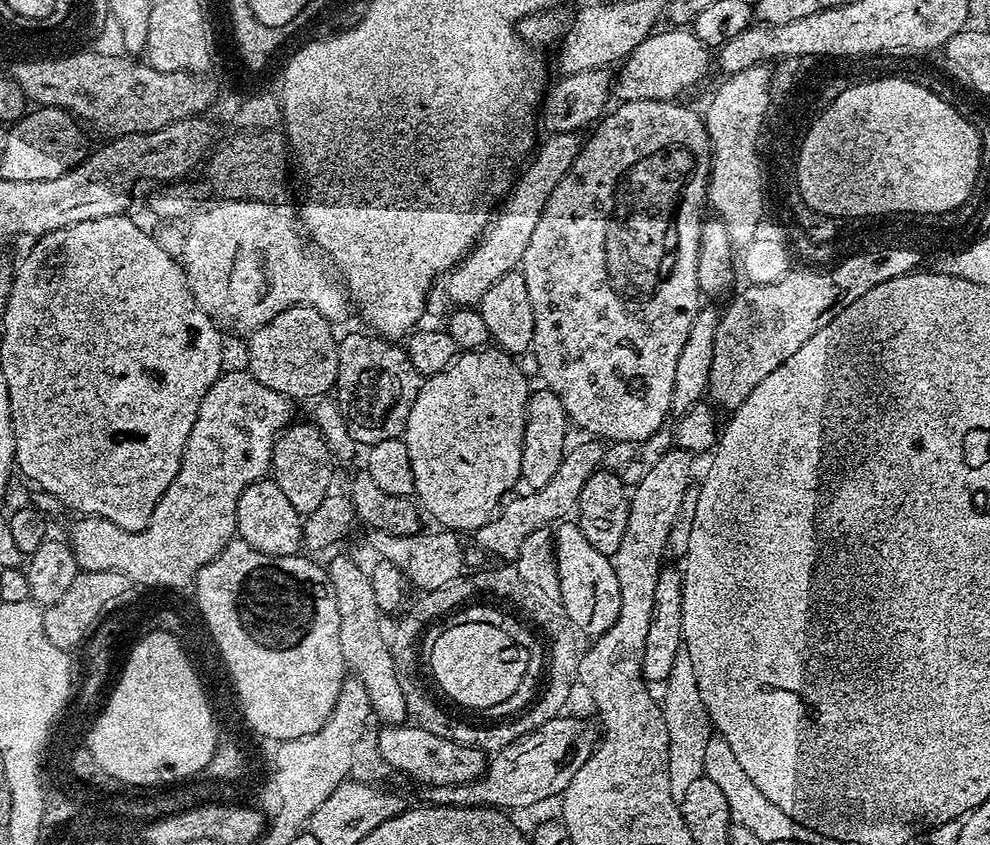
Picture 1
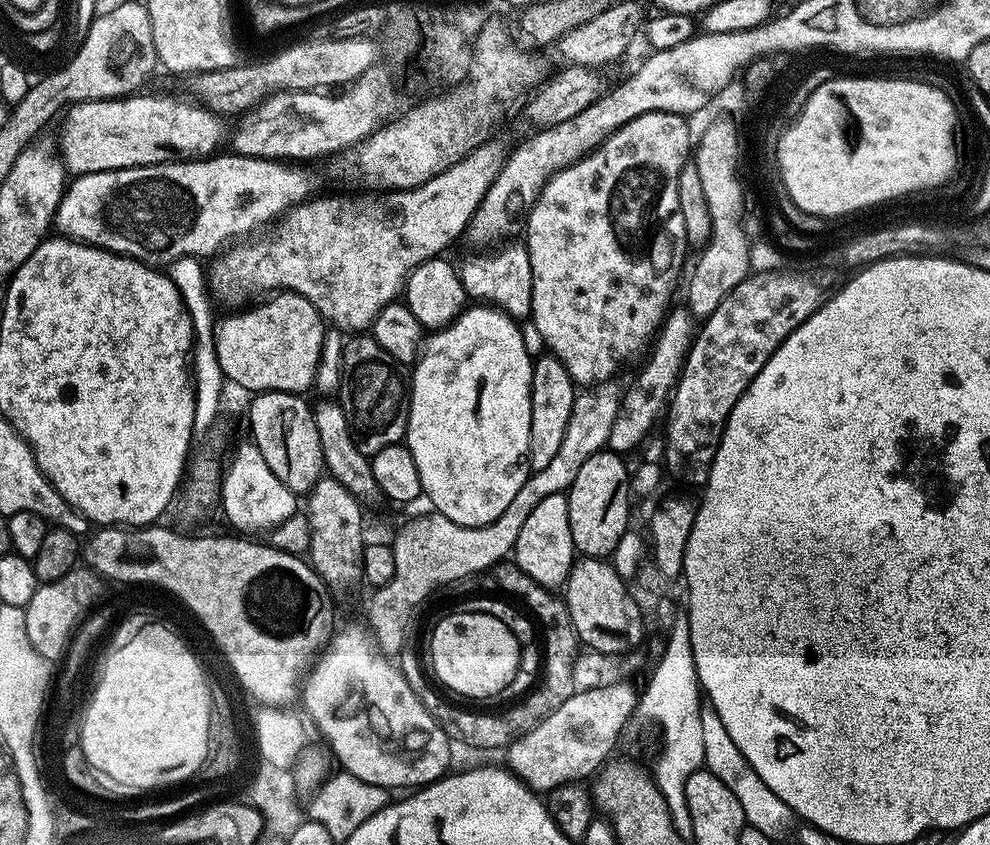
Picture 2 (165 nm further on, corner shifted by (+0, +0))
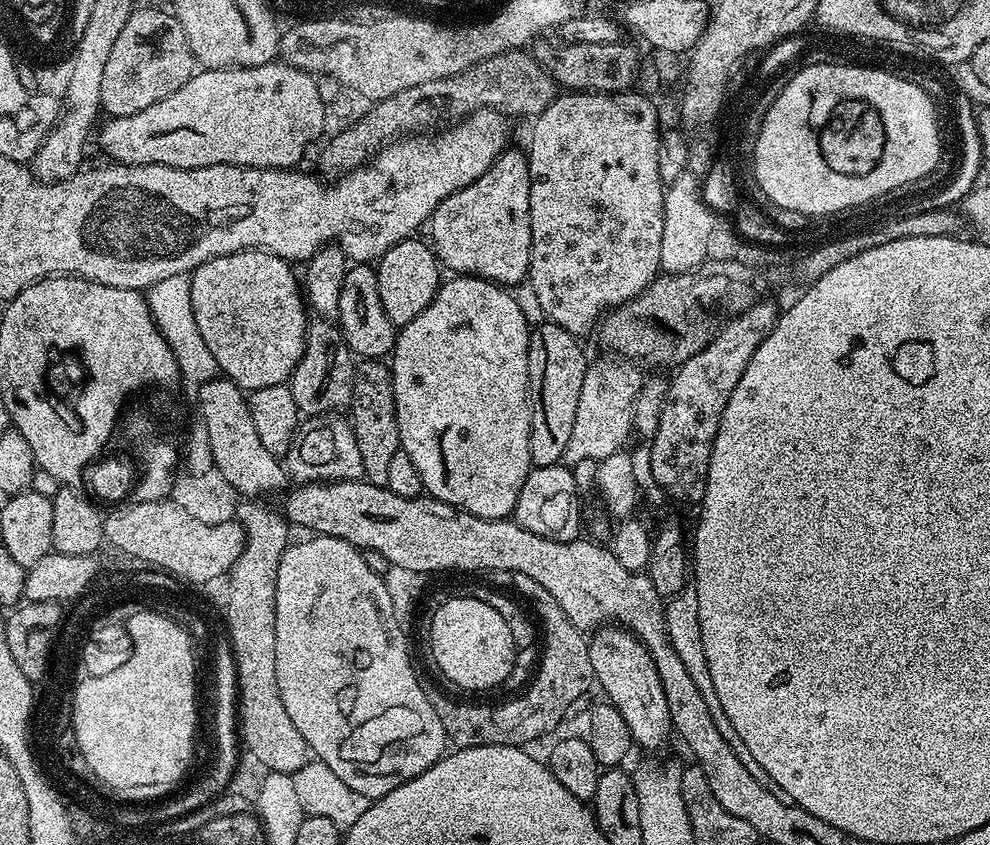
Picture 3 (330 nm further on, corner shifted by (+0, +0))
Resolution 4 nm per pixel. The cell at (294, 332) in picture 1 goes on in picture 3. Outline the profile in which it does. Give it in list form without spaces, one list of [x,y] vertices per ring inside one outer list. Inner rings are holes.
[[[245,250],[208,260],[202,266],[198,266],[195,272],[191,273],[194,318],[198,322],[198,330],[202,334],[202,342],[206,342],[206,346],[210,346],[210,354],[214,354],[217,369],[227,379],[233,380],[239,388],[251,390],[261,388],[262,386],[274,386],[275,384],[285,383],[291,377],[292,371],[296,369],[298,361],[302,358],[302,354],[304,353],[304,339],[308,333],[310,316],[304,313],[304,310],[306,311],[306,300],[302,295],[302,284],[299,279],[296,281],[296,276],[292,273],[292,268],[293,265],[289,261],[283,260],[281,256],[275,256],[269,252],[259,250]]]

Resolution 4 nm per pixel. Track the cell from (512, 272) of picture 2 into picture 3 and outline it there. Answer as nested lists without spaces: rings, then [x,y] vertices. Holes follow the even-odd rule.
[[[512,151],[501,152],[486,174],[447,196],[433,210],[430,244],[445,269],[501,286],[528,280],[532,257],[528,157],[523,151]]]

